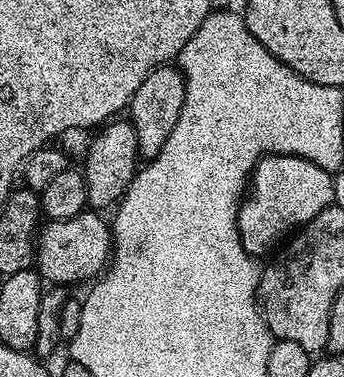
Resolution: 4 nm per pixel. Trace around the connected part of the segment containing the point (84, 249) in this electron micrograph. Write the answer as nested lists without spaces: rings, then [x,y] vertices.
[[[88,210],[73,218],[52,220],[44,223],[37,233],[37,271],[44,281],[51,286],[72,286],[82,280],[91,282],[108,267],[113,255],[113,228],[110,223],[102,220],[100,213]]]

